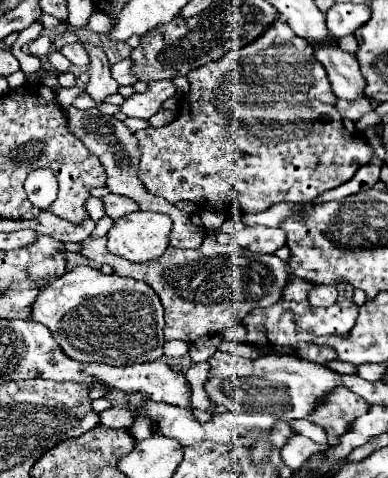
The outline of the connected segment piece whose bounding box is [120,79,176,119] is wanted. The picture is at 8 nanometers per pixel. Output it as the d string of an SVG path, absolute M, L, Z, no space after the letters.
M164 79L164 81L152 81L148 83L148 89L144 93L134 93L130 97L124 99L124 103L120 105L120 111L126 117L136 117L136 119L150 119L152 115L156 115L160 111L160 105L176 95L176 87L172 85L172 81Z

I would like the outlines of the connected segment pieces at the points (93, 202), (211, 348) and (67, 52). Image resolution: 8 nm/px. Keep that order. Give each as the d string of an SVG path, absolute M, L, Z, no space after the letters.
M88 197L86 211L88 211L88 215L90 215L94 221L98 221L100 217L104 217L104 205L102 205L102 201L96 199L96 197Z
M218 335L200 337L200 339L196 339L194 343L190 343L190 351L188 351L188 355L190 355L190 357L192 357L192 361L196 361L196 363L208 361L208 359L216 353L216 349L218 349L220 341L222 341L222 339L220 339Z
M70 43L70 45L64 45L62 49L58 49L72 65L78 65L78 67L86 67L88 65L88 53L84 51L82 43Z

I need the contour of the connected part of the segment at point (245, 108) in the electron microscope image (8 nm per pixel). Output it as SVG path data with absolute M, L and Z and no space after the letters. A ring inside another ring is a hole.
M276 21L272 23L264 35L260 35L254 43L238 49L238 51L230 51L224 53L218 61L212 61L200 69L188 71L186 75L188 83L190 83L190 91L184 95L184 101L180 105L180 111L176 115L176 119L168 123L166 127L148 127L142 129L136 135L138 143L140 143L140 163L138 163L138 177L144 183L144 187L158 197L164 197L170 203L176 201L192 201L196 205L202 207L210 207L212 211L242 211L242 213L260 213L266 211L268 207L280 203L280 201L290 201L290 203L304 203L304 201L312 201L316 199L320 193L334 189L342 183L346 183L348 179L352 179L352 175L358 171L360 165L368 163L370 155L372 155L372 147L370 143L366 143L362 137L356 135L346 135L344 125L342 125L342 117L336 111L336 95L328 83L328 75L324 71L324 65L314 59L314 49L310 47L310 43L304 43L304 39L296 37L294 31L290 27L284 27L284 21Z

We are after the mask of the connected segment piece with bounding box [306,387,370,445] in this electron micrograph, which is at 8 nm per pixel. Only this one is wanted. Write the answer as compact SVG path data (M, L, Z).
M340 387L340 391L332 391L332 399L328 399L326 407L316 407L308 421L320 425L328 435L328 445L338 443L338 437L348 431L352 421L358 417L356 411L368 411L370 405L364 403L358 395L352 395L346 391L346 387Z

